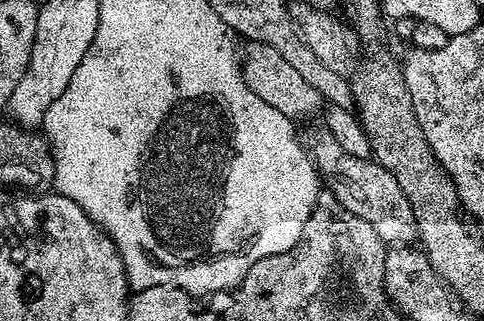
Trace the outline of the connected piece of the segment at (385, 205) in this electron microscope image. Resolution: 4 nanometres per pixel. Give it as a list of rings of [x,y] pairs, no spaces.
[[[321,128],[314,136],[311,157],[320,181],[329,185],[326,186],[328,193],[333,194],[347,212],[355,212],[359,220],[367,220],[386,244],[409,244],[418,237],[415,212],[403,188],[399,188],[399,180],[395,180],[395,176],[391,176],[380,162],[351,156],[327,128]]]

